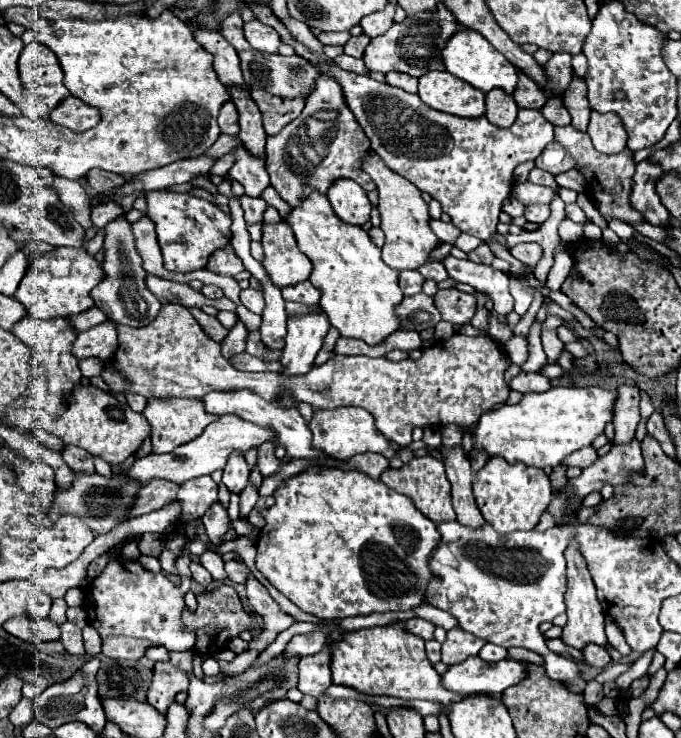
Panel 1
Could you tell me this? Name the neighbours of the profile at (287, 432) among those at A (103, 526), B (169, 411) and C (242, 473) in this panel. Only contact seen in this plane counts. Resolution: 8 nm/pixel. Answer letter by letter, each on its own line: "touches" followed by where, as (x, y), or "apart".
A: touches (260, 425)
B: touches (206, 410)
C: apart

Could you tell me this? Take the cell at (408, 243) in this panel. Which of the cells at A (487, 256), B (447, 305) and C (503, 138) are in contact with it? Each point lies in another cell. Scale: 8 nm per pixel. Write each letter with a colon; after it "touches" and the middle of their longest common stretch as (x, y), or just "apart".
A: apart
B: apart
C: touches (395, 171)

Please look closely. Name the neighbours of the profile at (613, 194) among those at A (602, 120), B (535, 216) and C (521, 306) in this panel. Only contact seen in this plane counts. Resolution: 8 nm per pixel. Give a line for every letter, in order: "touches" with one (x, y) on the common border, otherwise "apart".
A: touches (598, 150)
B: apart
C: apart

